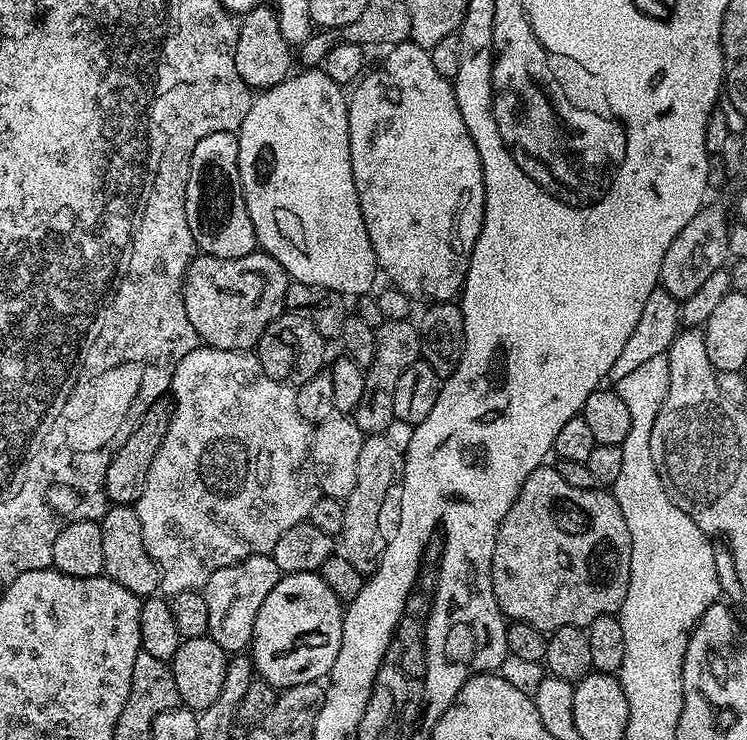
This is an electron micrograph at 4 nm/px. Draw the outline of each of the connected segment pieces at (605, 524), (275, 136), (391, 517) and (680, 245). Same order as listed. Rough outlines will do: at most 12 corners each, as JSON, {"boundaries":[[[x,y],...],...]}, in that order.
{"boundaries":[[[522,482],[494,546],[509,621],[617,615],[632,535],[611,491]],[[319,67],[253,99],[238,170],[256,243],[297,284],[378,277]],[[365,435],[338,544],[363,574],[398,534],[404,454]],[[701,208],[670,242],[660,284],[683,302],[725,267],[730,220]]]}

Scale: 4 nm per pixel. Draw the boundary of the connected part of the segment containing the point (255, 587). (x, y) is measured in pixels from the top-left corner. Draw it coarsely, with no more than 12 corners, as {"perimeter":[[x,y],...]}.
{"perimeter":[[271,555],[214,570],[202,589],[208,635],[251,645],[254,618],[281,575]]}

